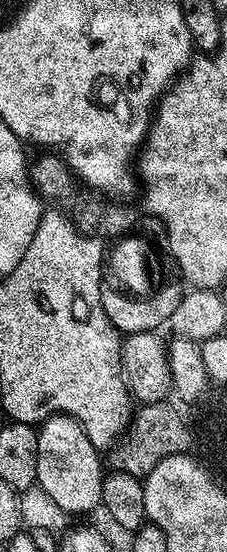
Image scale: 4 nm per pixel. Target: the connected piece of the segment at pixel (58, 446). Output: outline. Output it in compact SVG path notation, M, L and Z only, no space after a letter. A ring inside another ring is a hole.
M55 415L41 422L38 429L38 479L36 484L48 493L50 499L67 515L88 515L102 504L104 468L100 450L92 447L88 435L73 417Z

